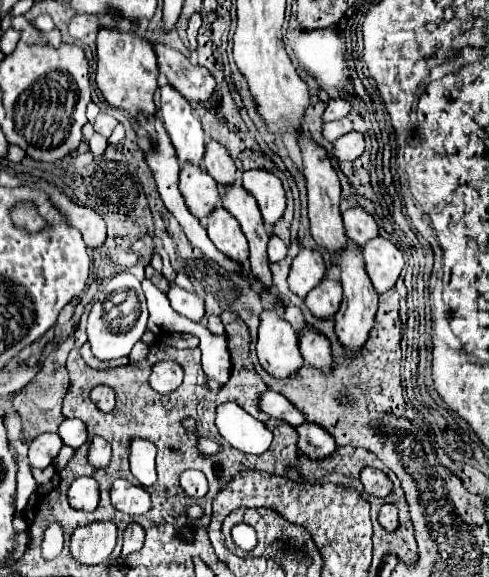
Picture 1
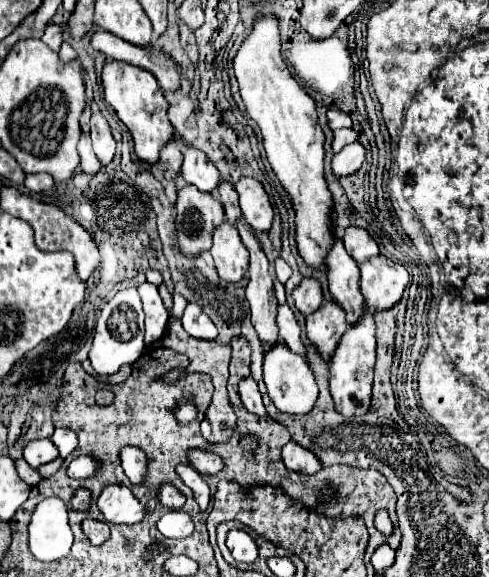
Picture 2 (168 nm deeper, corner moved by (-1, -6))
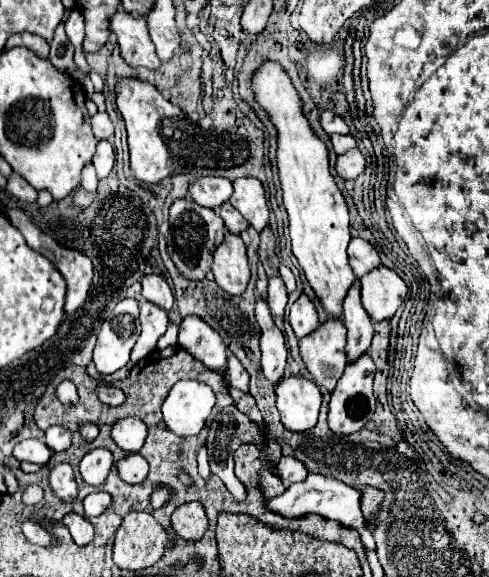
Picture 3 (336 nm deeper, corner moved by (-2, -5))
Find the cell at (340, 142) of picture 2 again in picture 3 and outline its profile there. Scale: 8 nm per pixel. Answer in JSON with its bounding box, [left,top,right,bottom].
[330,135,356,155]

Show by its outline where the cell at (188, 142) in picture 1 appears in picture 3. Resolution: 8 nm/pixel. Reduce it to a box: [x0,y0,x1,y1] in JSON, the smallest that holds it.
[190,177,232,209]

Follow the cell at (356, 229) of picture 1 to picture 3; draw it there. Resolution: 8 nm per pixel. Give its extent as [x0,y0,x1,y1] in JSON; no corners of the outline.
[348,237,380,277]

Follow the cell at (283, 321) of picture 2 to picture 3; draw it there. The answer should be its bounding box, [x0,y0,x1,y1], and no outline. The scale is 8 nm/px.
[268,275,288,317]

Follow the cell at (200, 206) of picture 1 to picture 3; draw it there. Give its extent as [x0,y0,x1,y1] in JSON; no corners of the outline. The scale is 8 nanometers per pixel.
[166,197,226,281]

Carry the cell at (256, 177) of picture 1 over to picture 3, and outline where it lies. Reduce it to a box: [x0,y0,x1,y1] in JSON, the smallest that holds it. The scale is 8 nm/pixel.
[230,177,268,231]

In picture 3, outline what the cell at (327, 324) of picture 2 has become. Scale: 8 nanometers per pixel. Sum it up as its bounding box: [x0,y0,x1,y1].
[300,319,346,391]

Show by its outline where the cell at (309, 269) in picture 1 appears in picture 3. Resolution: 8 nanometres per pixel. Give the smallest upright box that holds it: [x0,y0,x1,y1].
[288,295,318,339]

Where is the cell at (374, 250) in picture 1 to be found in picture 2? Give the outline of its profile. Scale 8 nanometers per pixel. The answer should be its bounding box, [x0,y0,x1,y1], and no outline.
[361,256,409,310]

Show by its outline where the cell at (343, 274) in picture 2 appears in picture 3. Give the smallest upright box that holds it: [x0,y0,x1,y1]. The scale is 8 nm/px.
[344,281,374,361]

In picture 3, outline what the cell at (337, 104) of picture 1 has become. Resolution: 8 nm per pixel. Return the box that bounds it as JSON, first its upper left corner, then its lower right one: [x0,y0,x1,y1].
[320,111,350,135]

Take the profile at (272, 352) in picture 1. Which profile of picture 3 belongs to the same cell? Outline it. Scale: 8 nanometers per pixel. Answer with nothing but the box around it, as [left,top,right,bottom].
[276,377,322,433]

